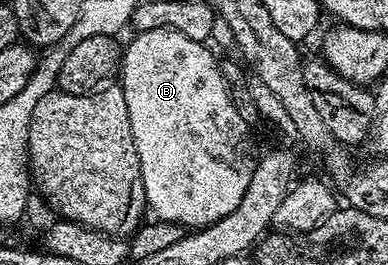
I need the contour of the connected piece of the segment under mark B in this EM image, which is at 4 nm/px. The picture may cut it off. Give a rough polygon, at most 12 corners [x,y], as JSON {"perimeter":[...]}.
{"perimeter":[[125,43],[120,85],[153,217],[236,212],[252,127],[215,51]]}

